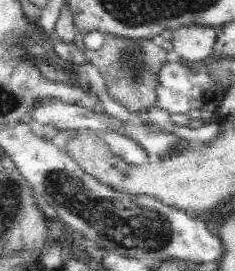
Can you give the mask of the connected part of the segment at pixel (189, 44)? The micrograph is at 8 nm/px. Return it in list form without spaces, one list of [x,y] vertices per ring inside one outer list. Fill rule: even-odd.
[[[180,24],[170,39],[174,58],[189,63],[201,61],[209,54],[215,42],[215,28],[193,24]]]

